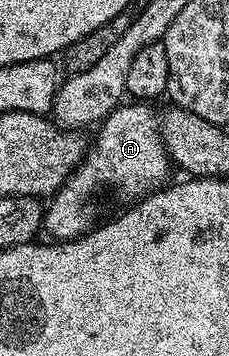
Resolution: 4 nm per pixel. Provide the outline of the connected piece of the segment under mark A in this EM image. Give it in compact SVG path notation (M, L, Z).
M127 101L98 124L96 131L99 132L95 140L90 140L87 154L46 204L42 230L48 231L52 240L80 239L92 230L97 223L95 198L102 191L146 197L168 182L167 174L173 171L173 164L159 132L159 115L151 107L154 106L143 101Z

